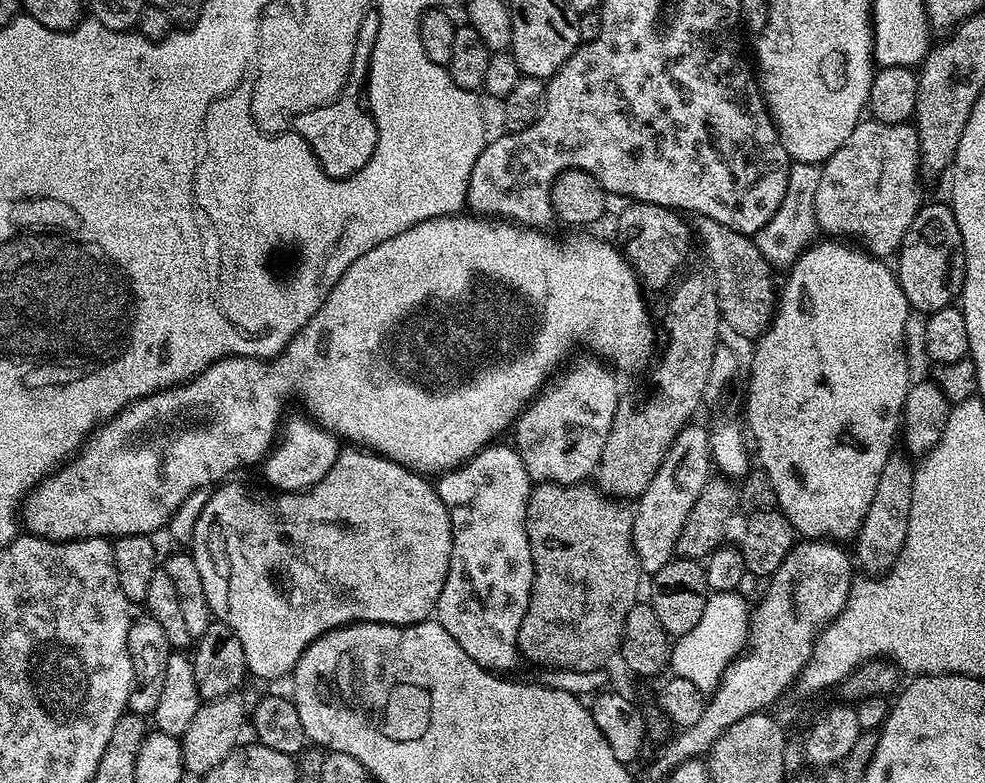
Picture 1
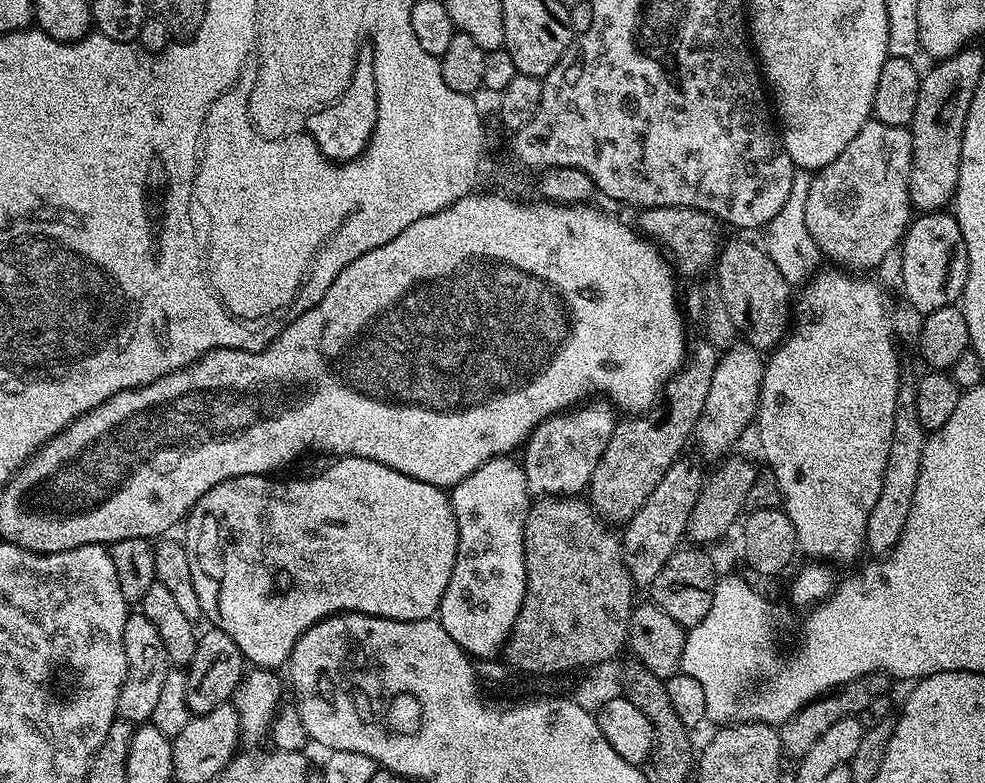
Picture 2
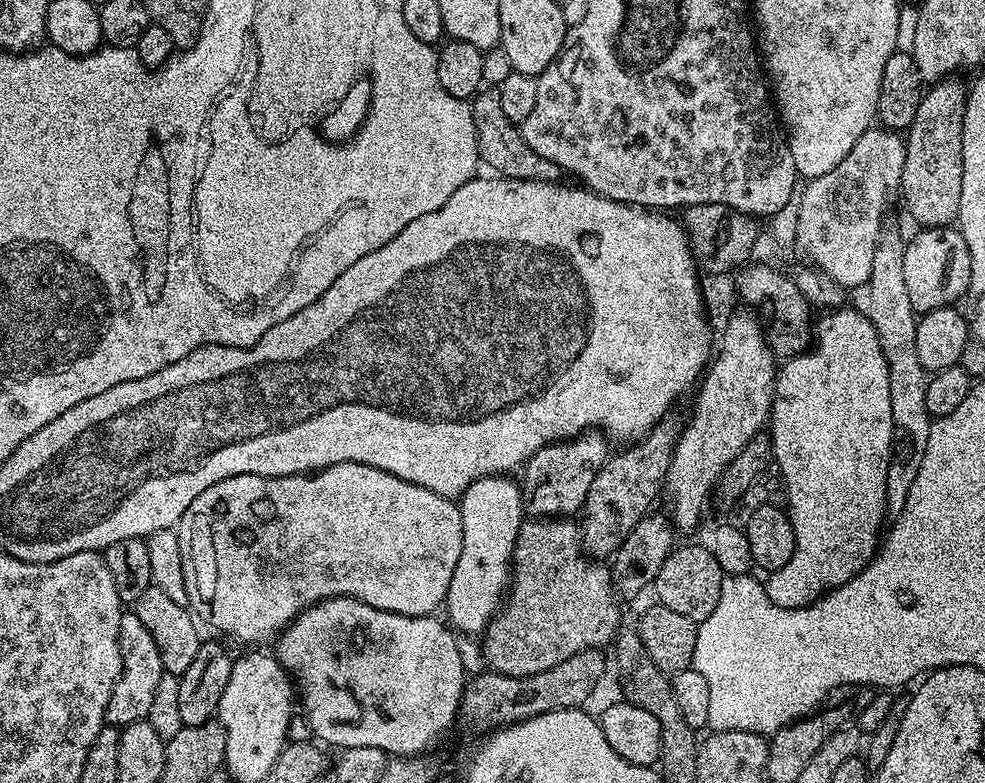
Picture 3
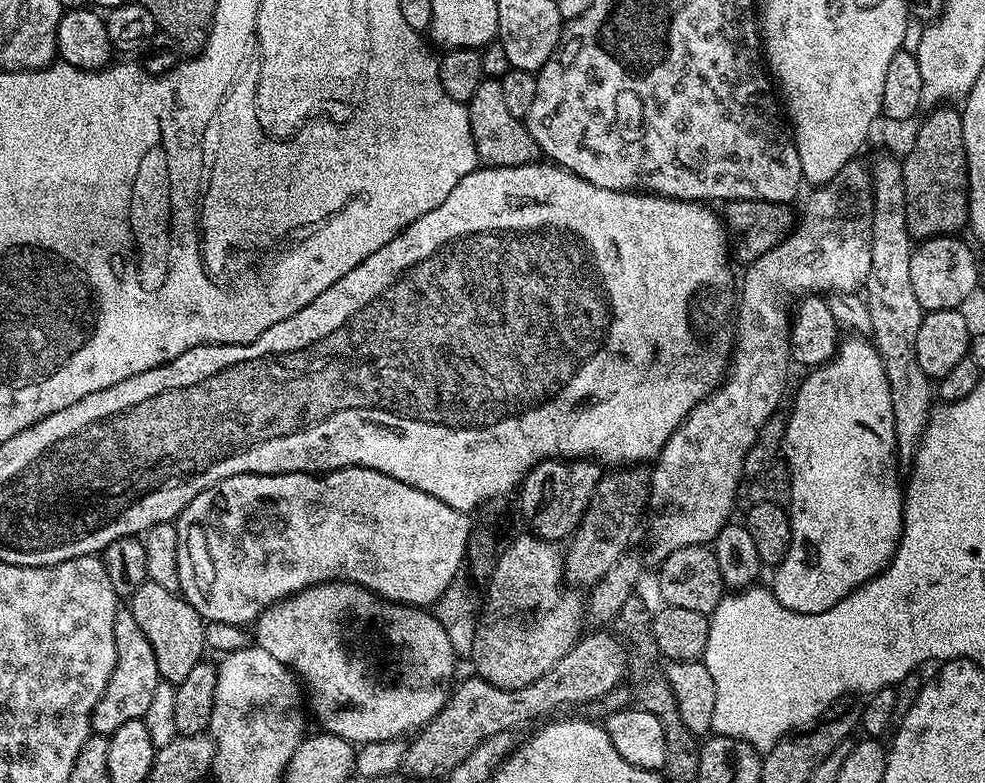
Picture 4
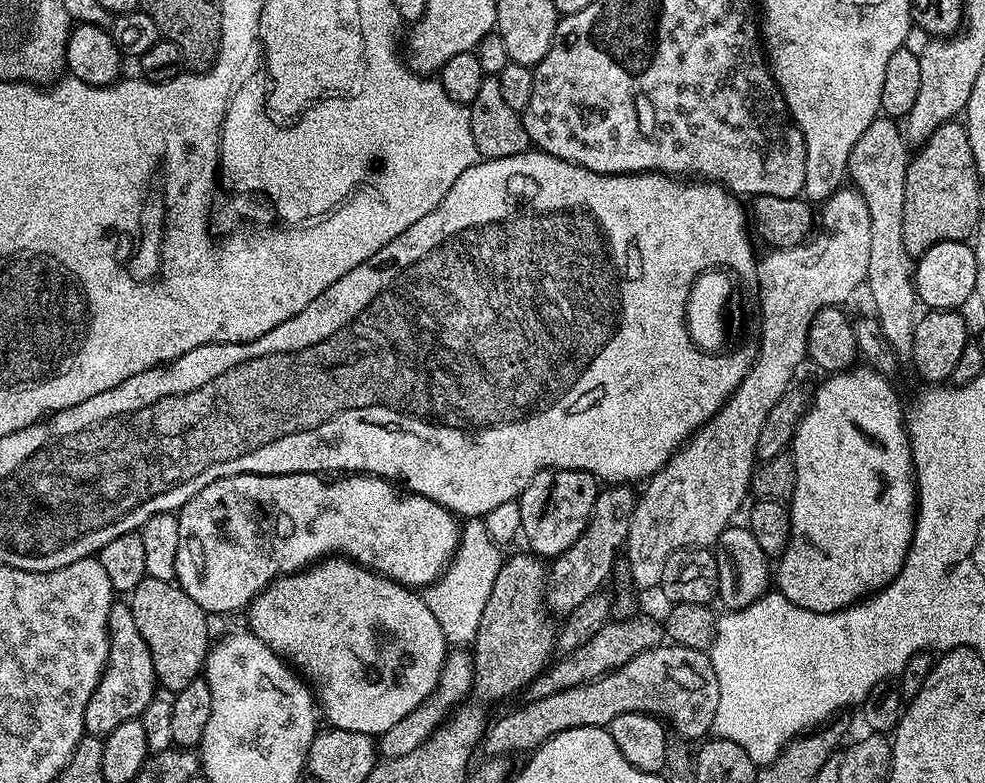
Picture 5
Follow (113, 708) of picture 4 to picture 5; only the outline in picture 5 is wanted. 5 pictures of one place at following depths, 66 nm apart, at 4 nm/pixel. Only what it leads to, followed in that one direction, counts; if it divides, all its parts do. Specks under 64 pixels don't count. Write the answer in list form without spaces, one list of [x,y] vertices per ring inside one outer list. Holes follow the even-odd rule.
[[[113,603],[108,615],[108,661],[94,694],[90,694],[90,702],[86,702],[85,733],[103,738],[118,730],[122,722],[139,718],[146,706],[150,706],[150,698],[157,687],[154,662],[146,642],[142,642],[142,634],[138,634],[131,603]]]

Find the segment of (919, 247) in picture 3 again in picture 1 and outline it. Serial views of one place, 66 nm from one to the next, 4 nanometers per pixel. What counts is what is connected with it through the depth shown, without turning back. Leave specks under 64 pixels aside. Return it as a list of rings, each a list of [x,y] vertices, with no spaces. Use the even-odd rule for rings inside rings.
[[[925,203],[918,210],[898,253],[898,279],[909,309],[931,314],[949,307],[964,291],[964,243],[951,207]]]

